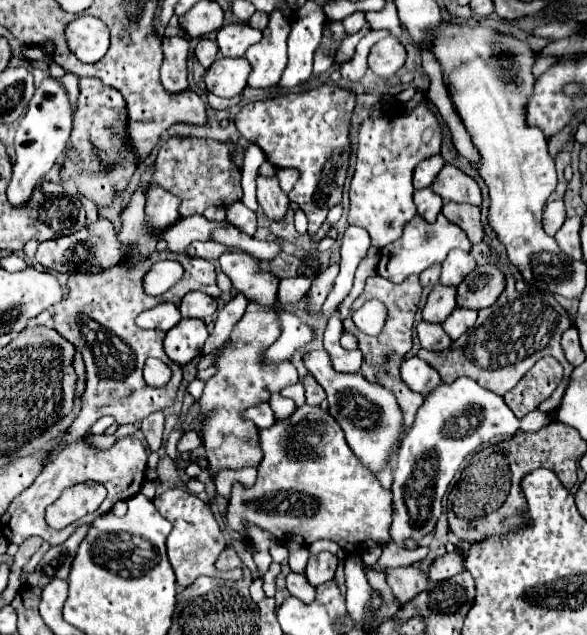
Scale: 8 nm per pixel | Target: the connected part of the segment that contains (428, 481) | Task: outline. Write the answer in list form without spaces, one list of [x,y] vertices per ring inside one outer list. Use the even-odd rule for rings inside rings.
[[[460,377],[456,379],[452,385],[440,385],[436,387],[436,391],[432,391],[422,407],[418,409],[416,413],[416,421],[410,429],[410,433],[404,437],[402,441],[402,447],[396,455],[396,463],[394,463],[394,483],[392,483],[392,509],[394,509],[394,515],[392,515],[392,525],[390,525],[390,537],[392,541],[398,545],[398,547],[404,547],[404,541],[406,539],[412,539],[412,541],[420,541],[422,537],[426,537],[428,533],[432,533],[432,529],[436,527],[436,521],[442,513],[442,498],[454,473],[458,471],[460,463],[472,453],[476,451],[478,447],[482,447],[484,443],[492,441],[494,437],[510,437],[514,435],[518,429],[522,429],[526,432],[536,432],[542,427],[546,426],[552,421],[552,415],[548,415],[535,410],[523,419],[518,419],[510,407],[504,403],[504,399],[484,387],[480,387],[474,379],[468,379],[468,377]]]

